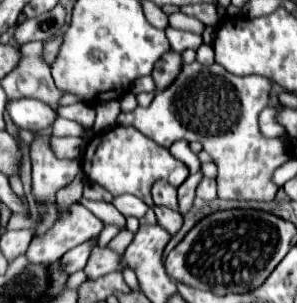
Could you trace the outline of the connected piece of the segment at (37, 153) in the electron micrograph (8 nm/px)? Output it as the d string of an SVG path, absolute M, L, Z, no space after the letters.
M37 135L37 139L31 143L31 163L33 163L31 195L37 207L43 207L45 203L53 201L55 193L67 187L81 171L79 159L65 161L65 159L57 159L51 153L47 145L47 135Z

